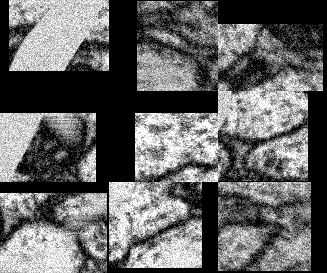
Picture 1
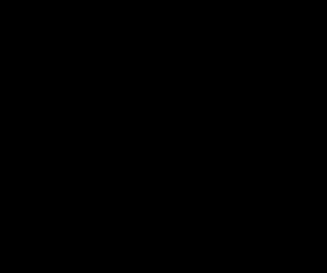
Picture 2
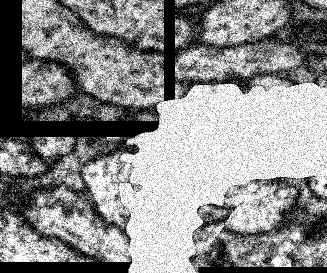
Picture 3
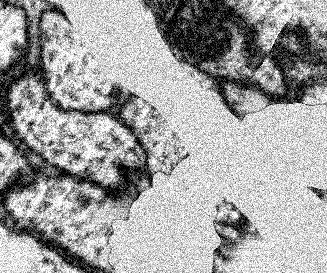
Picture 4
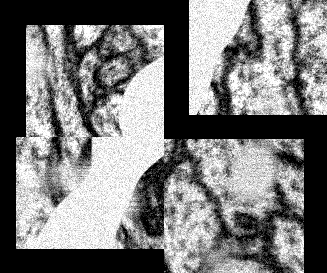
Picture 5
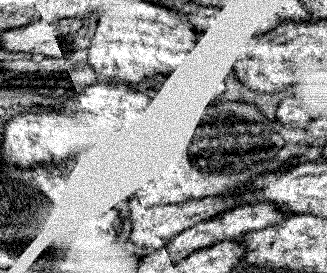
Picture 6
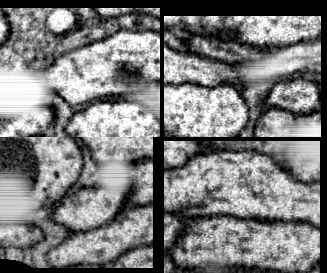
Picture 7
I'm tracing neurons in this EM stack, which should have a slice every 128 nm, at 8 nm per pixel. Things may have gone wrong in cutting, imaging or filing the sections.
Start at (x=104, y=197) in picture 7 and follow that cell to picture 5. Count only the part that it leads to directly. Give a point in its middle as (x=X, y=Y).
(x=295, y=252)

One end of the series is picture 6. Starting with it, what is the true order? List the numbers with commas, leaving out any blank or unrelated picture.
6, 3, 7, 5, 1, 4

